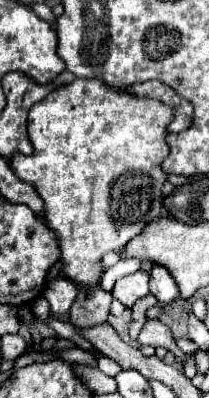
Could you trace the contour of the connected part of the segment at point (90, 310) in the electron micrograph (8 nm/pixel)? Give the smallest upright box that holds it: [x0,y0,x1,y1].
[69,287,113,327]

